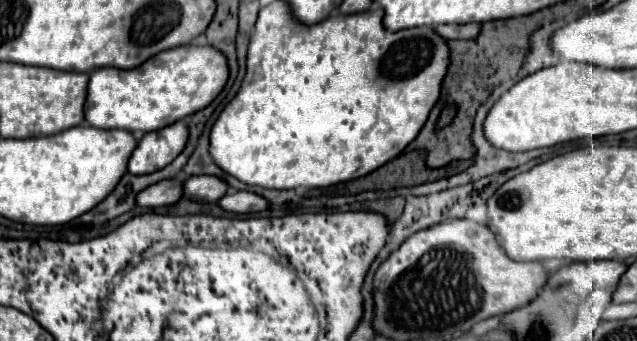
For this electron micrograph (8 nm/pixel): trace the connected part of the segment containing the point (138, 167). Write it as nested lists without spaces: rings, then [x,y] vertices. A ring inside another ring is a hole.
[[[186,120],[170,124],[162,130],[148,132],[136,144],[130,160],[128,172],[132,174],[148,174],[168,166],[186,146],[188,140],[188,126]]]

